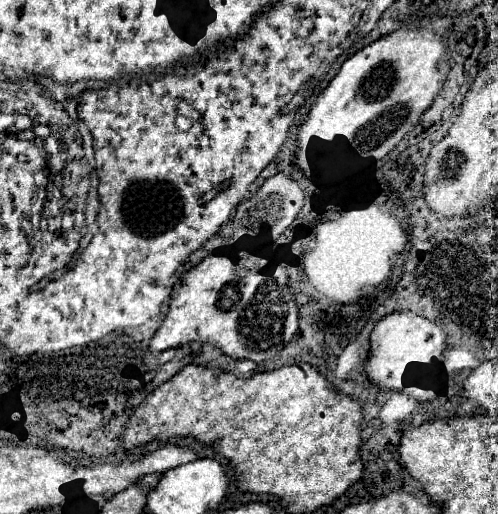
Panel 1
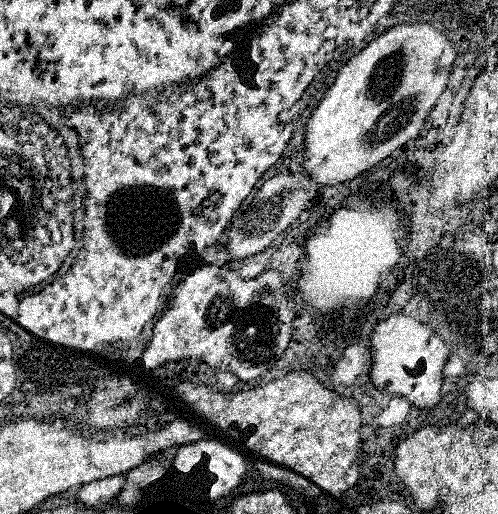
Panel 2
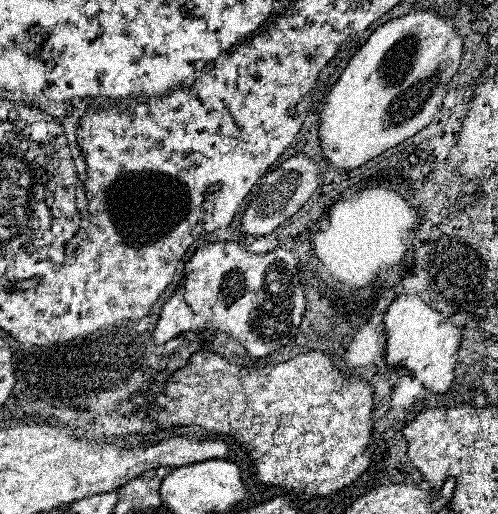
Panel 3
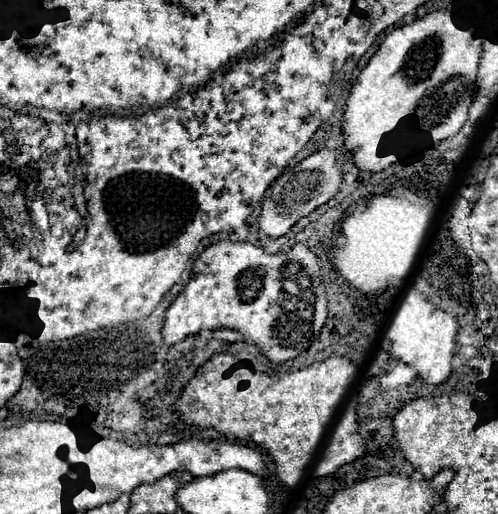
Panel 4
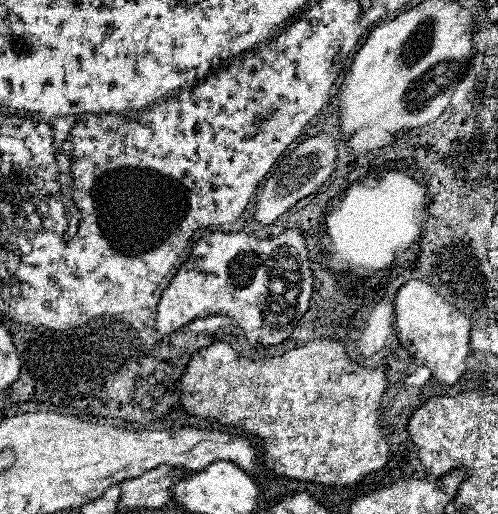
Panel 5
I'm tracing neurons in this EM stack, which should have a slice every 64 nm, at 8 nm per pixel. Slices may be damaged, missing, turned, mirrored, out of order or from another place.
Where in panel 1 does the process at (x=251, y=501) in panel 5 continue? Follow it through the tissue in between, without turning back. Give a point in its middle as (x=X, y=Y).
(x=185, y=494)

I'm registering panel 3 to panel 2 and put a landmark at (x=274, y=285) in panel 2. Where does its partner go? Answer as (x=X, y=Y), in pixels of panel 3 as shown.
(x=283, y=270)

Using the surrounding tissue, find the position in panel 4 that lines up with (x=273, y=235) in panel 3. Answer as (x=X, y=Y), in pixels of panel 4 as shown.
(x=286, y=242)

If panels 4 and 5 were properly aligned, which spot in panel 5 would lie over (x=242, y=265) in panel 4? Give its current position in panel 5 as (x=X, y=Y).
(x=231, y=259)

